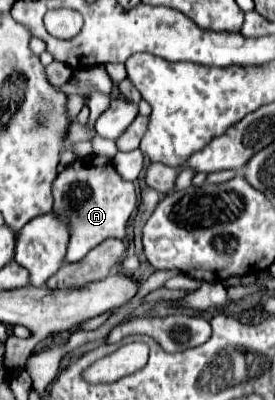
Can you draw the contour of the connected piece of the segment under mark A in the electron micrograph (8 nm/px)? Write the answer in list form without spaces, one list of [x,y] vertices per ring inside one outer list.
[[[75,160],[53,180],[53,214],[69,224],[69,246],[65,262],[79,262],[107,238],[123,240],[127,236],[127,220],[137,208],[133,182],[125,182],[113,168],[111,160]]]

